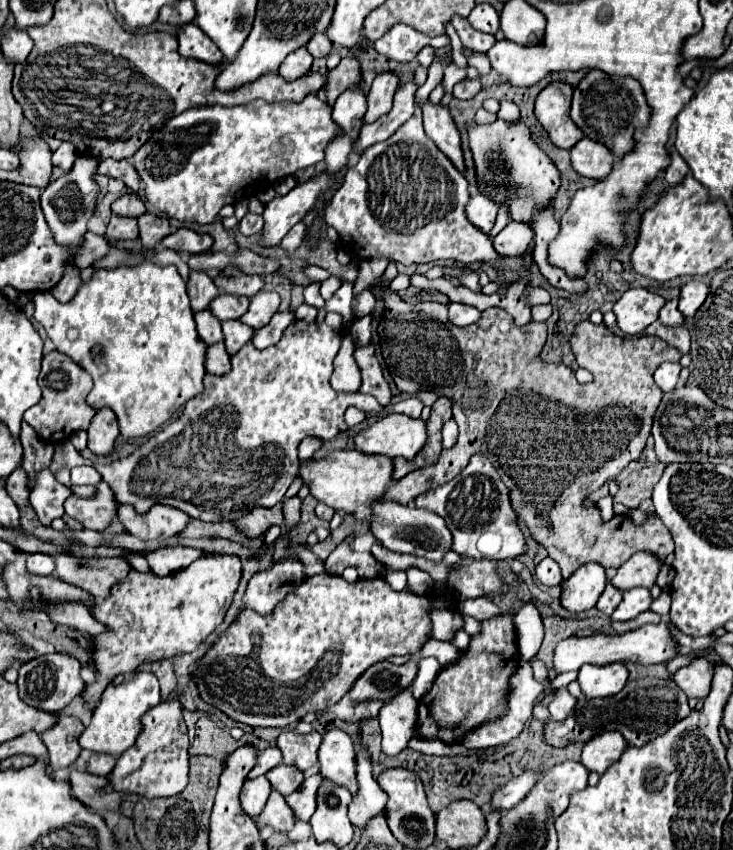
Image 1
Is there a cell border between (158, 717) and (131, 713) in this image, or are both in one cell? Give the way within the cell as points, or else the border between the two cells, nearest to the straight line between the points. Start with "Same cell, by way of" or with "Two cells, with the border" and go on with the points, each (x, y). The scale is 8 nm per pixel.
Two cells, with the border (118, 757), (121, 757), (121, 754), (131, 748), (137, 741), (137, 736), (142, 730), (142, 715), (158, 706), (162, 701)

